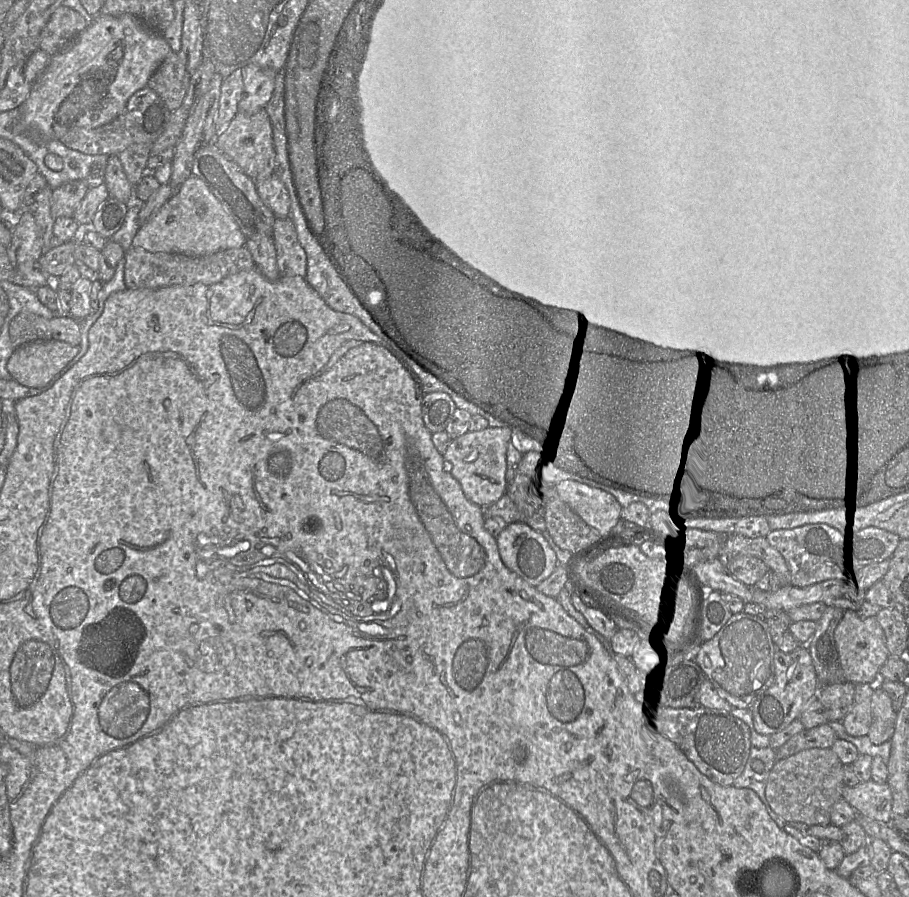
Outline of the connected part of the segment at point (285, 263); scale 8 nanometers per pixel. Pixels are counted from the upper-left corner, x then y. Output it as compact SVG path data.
M290 217L275 218L272 227L280 276L306 277L307 258Z

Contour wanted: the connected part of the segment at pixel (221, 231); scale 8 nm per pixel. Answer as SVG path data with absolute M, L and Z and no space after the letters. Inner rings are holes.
M190 175L146 224L139 227L132 246L154 253L182 253L205 256L220 250L239 248L246 238L219 200L199 177Z

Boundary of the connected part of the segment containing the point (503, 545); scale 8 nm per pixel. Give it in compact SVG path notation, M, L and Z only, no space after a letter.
M526 522L507 524L496 541L504 564L534 587L547 579L559 565L558 557L544 535Z

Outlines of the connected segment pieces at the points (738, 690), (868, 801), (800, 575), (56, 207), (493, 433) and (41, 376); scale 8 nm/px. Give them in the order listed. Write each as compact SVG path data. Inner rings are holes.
M742 610L733 613L711 639L704 641L695 661L732 707L751 710L756 699L773 681L773 658L776 651L777 646L764 615Z
M869 780L855 787L843 786L842 798L859 815L883 823L891 822L892 793L886 782L876 783Z
M806 524L792 529L771 530L766 540L784 557L790 573L790 585L806 587L824 581L851 578L860 567L854 548L841 531L826 524Z
M76 180L53 190L51 198L51 215L59 217L73 217L76 208L89 190L84 180Z
M509 426L469 431L453 438L442 455L449 472L459 482L465 497L482 508L498 501L507 491L506 453L511 434L512 429Z
M57 340L35 341L17 348L7 362L7 370L19 384L29 388L50 388L69 367L79 352L74 346Z

